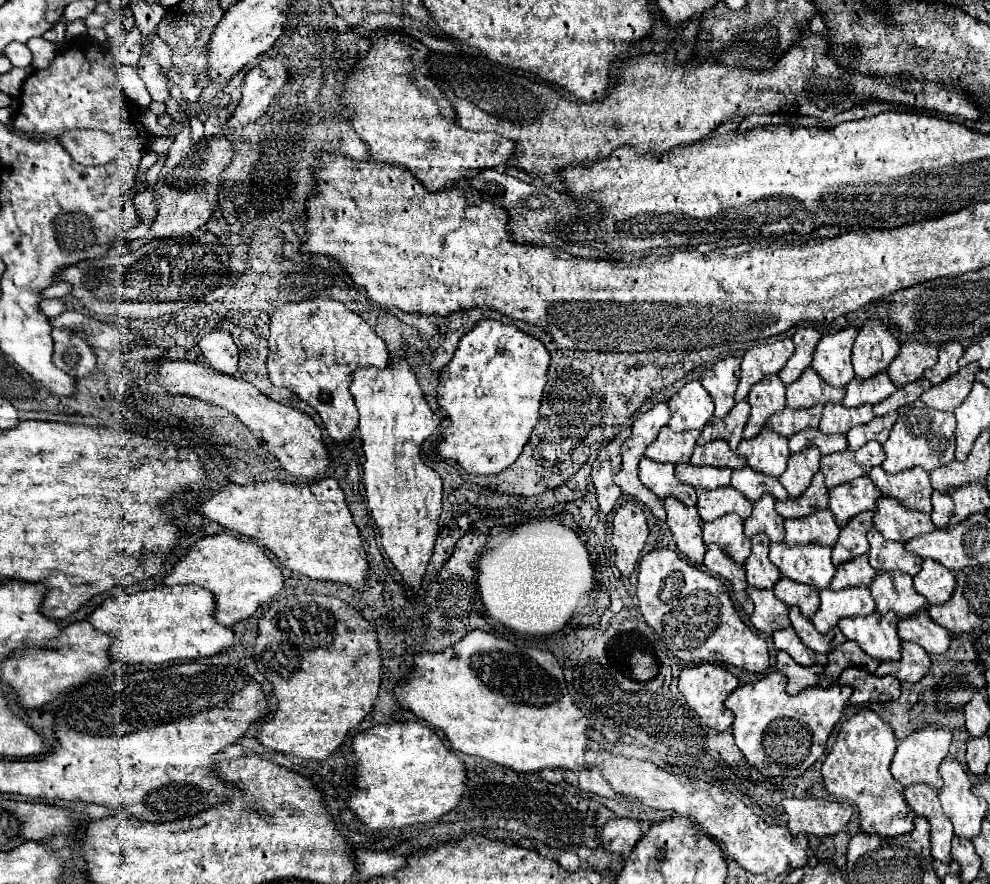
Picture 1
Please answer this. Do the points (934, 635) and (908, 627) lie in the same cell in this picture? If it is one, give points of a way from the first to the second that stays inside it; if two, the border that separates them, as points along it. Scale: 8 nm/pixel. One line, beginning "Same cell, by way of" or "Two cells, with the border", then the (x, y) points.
Same cell, by way of (913, 624)

